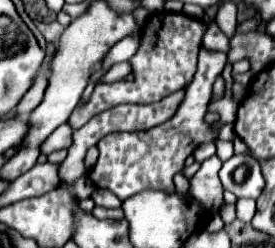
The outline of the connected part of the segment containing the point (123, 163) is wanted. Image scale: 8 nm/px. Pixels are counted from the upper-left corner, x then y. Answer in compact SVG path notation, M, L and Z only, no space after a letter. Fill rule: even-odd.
M204 45L198 53L198 71L192 83L186 87L186 97L178 107L178 113L166 123L152 127L148 131L108 133L100 143L100 157L90 171L92 181L100 181L100 189L110 189L118 199L128 199L144 189L158 189L174 193L172 177L184 169L184 161L192 155L192 145L196 147L206 141L216 141L218 133L204 121L208 111L208 101L212 95L212 83L222 73L224 55L220 51L210 51Z

